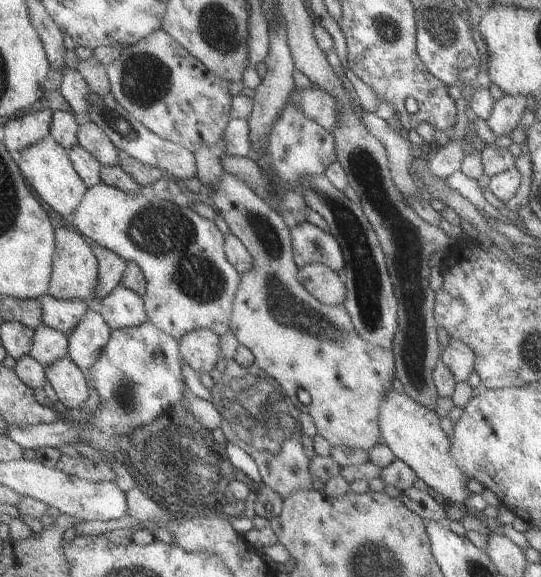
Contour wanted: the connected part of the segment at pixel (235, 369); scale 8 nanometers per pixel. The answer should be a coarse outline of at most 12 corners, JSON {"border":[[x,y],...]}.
{"border":[[231,358],[210,392],[282,499],[314,489],[301,412],[275,379]]}

